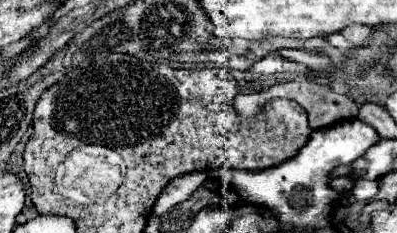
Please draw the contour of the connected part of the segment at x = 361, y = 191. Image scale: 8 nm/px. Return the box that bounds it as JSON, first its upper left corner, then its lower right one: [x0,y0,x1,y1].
[353,181,377,199]

